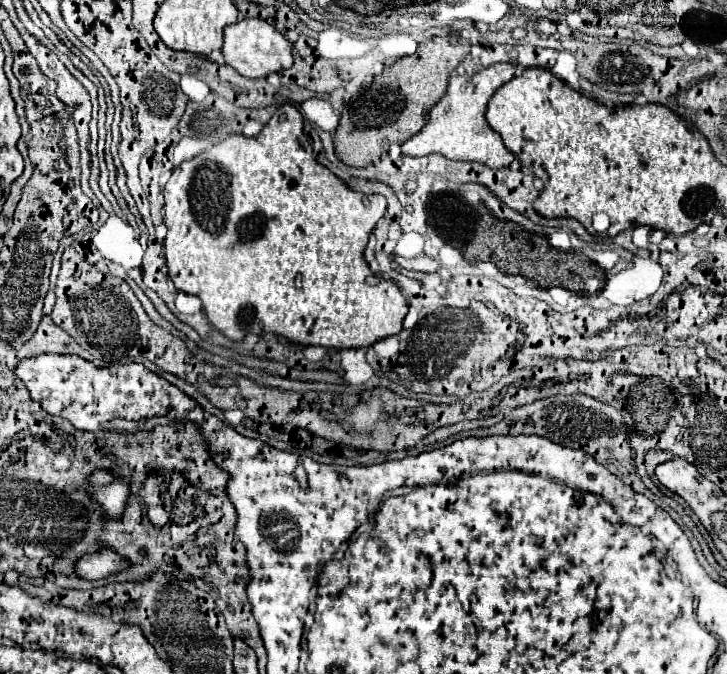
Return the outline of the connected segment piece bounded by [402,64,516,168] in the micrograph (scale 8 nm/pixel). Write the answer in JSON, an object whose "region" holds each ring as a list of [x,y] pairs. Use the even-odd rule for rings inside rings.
{"region":[[[492,64],[472,76],[458,76],[452,74],[448,82],[446,96],[430,110],[428,124],[414,134],[408,142],[402,144],[402,154],[406,156],[426,156],[432,152],[444,154],[446,158],[454,160],[472,160],[482,162],[490,168],[502,168],[510,166],[510,162],[516,158],[502,142],[500,134],[490,128],[490,124],[484,118],[488,100],[492,94],[514,78],[514,64]]]}

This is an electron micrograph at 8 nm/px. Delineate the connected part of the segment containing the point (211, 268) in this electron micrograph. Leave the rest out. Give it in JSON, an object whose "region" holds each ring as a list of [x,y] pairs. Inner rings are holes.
{"region":[[[286,104],[280,107],[277,112],[268,120],[268,124],[262,128],[262,132],[254,138],[248,138],[244,134],[232,134],[218,144],[214,144],[208,152],[202,152],[194,156],[192,160],[182,162],[172,170],[172,176],[168,184],[164,186],[164,224],[168,228],[164,248],[166,248],[166,264],[168,264],[168,276],[174,282],[174,286],[180,292],[186,294],[196,294],[202,300],[202,308],[208,314],[210,324],[220,330],[224,336],[230,340],[242,340],[248,332],[252,334],[264,334],[264,332],[274,332],[278,336],[286,336],[292,342],[304,344],[304,346],[324,346],[324,348],[368,348],[376,340],[398,334],[404,324],[404,316],[408,314],[408,304],[406,298],[402,296],[398,284],[394,280],[380,280],[378,284],[368,284],[368,276],[372,276],[370,266],[364,258],[364,248],[368,242],[368,236],[374,228],[374,224],[384,216],[386,210],[386,198],[382,196],[372,196],[370,206],[364,206],[364,194],[350,190],[336,174],[332,174],[328,168],[316,162],[312,146],[304,134],[304,120],[300,110],[294,104]],[[286,114],[286,120],[280,122],[278,115]],[[296,274],[302,276],[302,284],[296,288],[294,278]]]}

